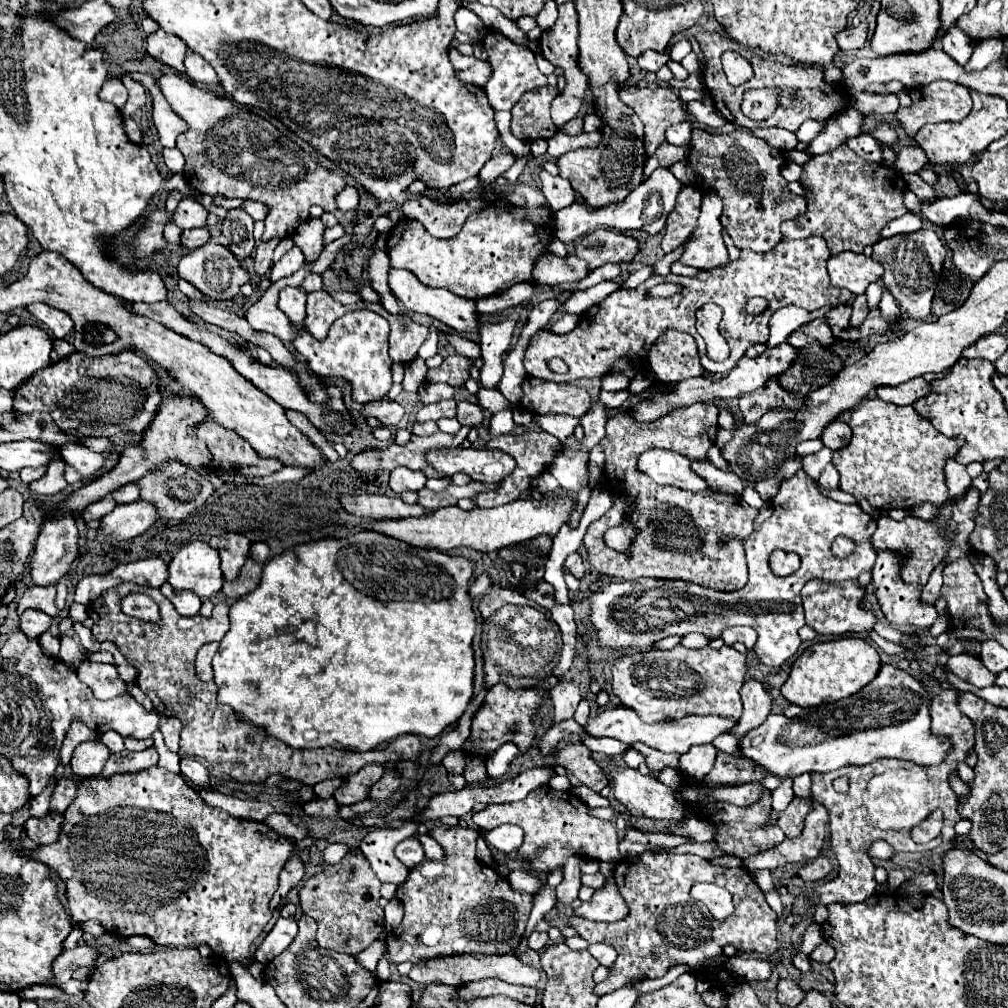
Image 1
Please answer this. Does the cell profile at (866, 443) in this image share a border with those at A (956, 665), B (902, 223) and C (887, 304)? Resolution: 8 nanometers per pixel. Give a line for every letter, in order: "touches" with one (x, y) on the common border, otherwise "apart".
A: apart
B: apart
C: apart

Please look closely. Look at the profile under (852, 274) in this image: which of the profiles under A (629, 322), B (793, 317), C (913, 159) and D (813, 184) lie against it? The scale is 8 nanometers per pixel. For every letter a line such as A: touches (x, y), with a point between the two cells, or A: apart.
A: touches (831, 279)
B: apart
C: apart
D: touches (848, 251)

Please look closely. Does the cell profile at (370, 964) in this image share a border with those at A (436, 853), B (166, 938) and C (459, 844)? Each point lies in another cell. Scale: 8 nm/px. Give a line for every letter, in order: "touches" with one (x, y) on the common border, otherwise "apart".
A: apart
B: apart
C: touches (385, 945)

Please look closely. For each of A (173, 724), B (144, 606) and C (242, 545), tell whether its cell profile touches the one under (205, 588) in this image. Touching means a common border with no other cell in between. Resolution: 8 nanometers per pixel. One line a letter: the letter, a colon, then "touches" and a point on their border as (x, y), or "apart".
A: apart
B: apart
C: touches (219, 558)

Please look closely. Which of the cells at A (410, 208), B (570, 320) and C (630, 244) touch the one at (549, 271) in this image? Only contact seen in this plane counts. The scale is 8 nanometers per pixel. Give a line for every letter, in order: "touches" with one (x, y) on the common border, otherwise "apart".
A: apart
B: apart
C: touches (584, 261)

